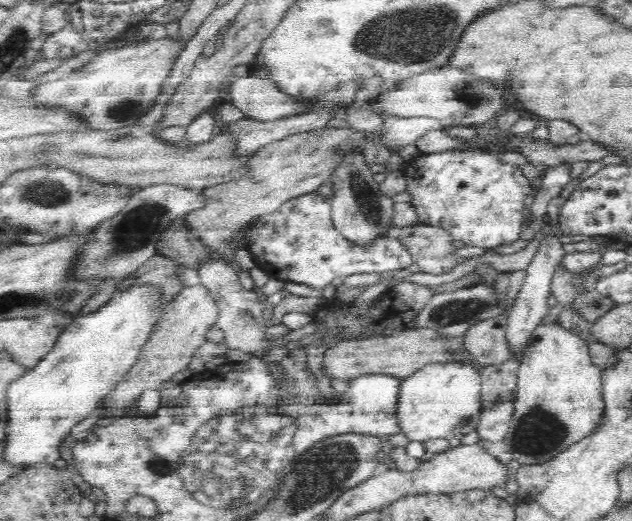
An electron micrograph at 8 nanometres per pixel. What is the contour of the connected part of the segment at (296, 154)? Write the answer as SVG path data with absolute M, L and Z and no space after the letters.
M325 124L270 142L253 154L249 161L252 170L247 176L206 187L205 195L211 202L205 208L189 213L188 223L206 247L234 261L236 250L225 243L238 240L238 230L257 216L277 211L287 200L323 186L333 172L345 164L348 156L362 154L365 140L367 134L351 125L349 128L337 128Z

